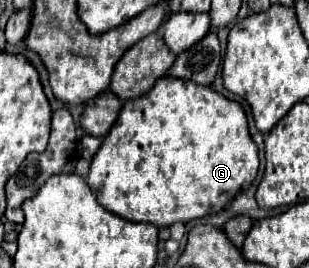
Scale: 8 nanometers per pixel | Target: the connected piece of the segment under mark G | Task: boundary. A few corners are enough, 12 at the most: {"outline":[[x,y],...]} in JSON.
{"outline":[[161,77],[87,183],[115,215],[219,213],[259,169],[237,101]]}

